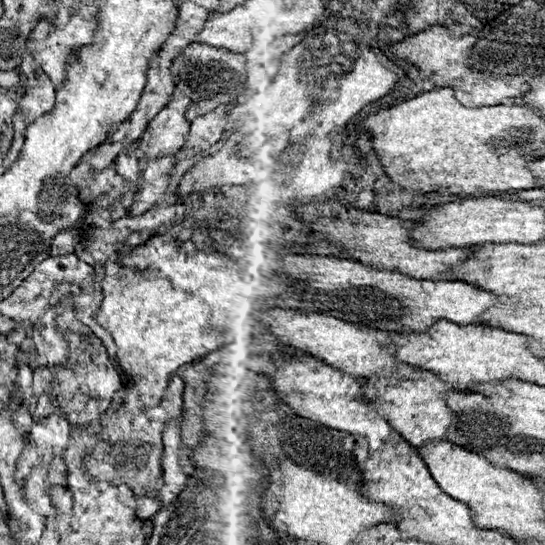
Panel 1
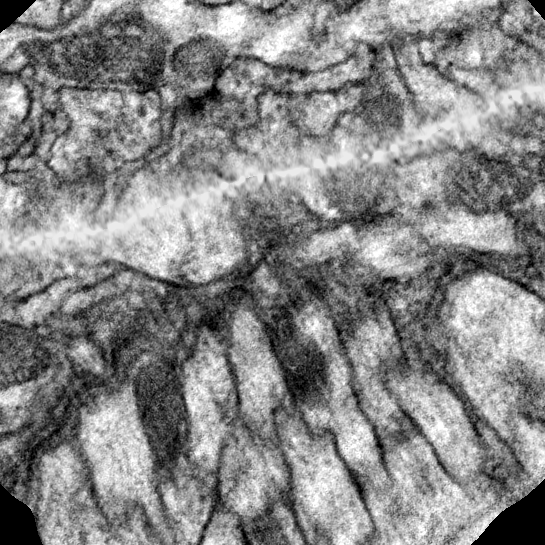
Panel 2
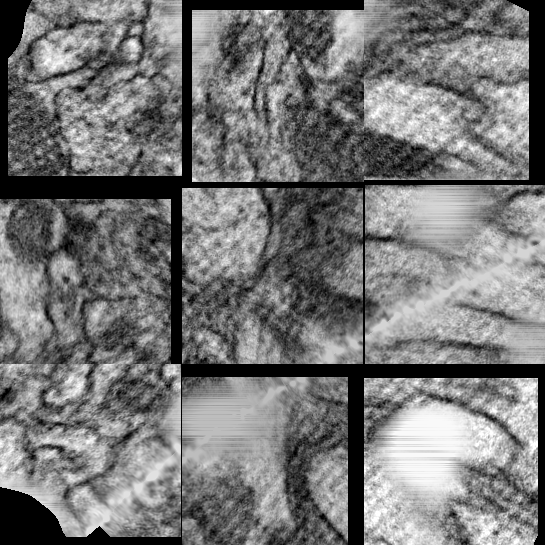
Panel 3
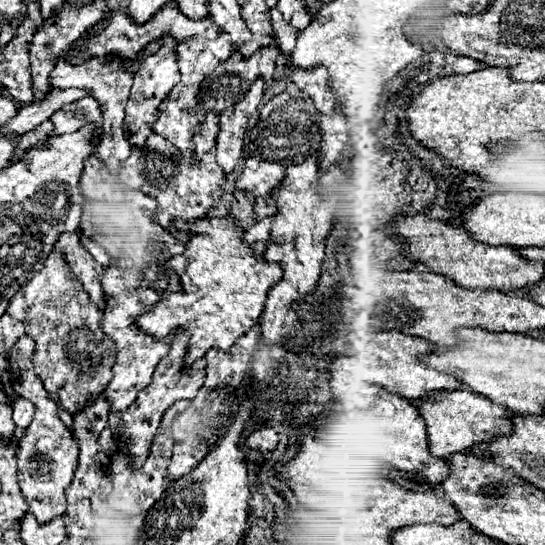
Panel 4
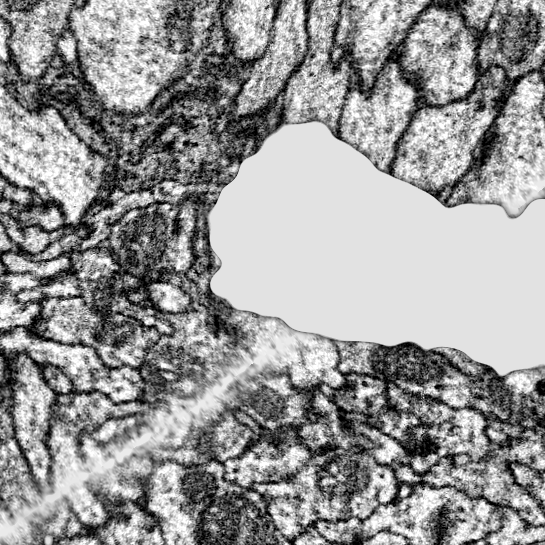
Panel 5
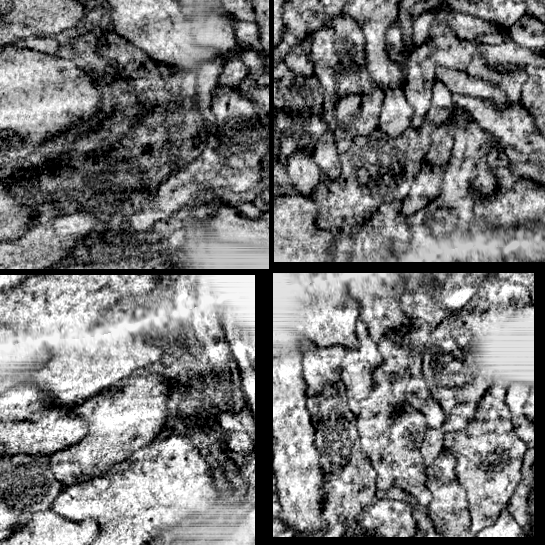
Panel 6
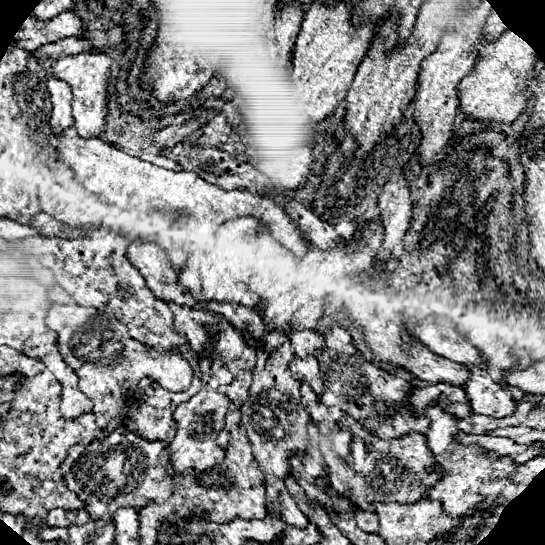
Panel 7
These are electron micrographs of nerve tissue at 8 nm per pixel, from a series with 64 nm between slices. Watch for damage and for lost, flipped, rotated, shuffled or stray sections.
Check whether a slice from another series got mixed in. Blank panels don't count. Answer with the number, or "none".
none

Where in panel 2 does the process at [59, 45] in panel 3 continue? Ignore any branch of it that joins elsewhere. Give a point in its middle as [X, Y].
[4, 103]

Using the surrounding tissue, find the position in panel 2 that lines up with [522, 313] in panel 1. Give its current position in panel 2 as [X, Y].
[384, 497]

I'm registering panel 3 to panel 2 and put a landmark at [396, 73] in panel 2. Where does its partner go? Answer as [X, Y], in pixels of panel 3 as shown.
[74, 422]

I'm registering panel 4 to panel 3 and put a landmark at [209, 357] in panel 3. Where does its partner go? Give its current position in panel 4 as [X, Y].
[250, 165]

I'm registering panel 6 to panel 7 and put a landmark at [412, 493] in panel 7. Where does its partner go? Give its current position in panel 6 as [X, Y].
[343, 17]

